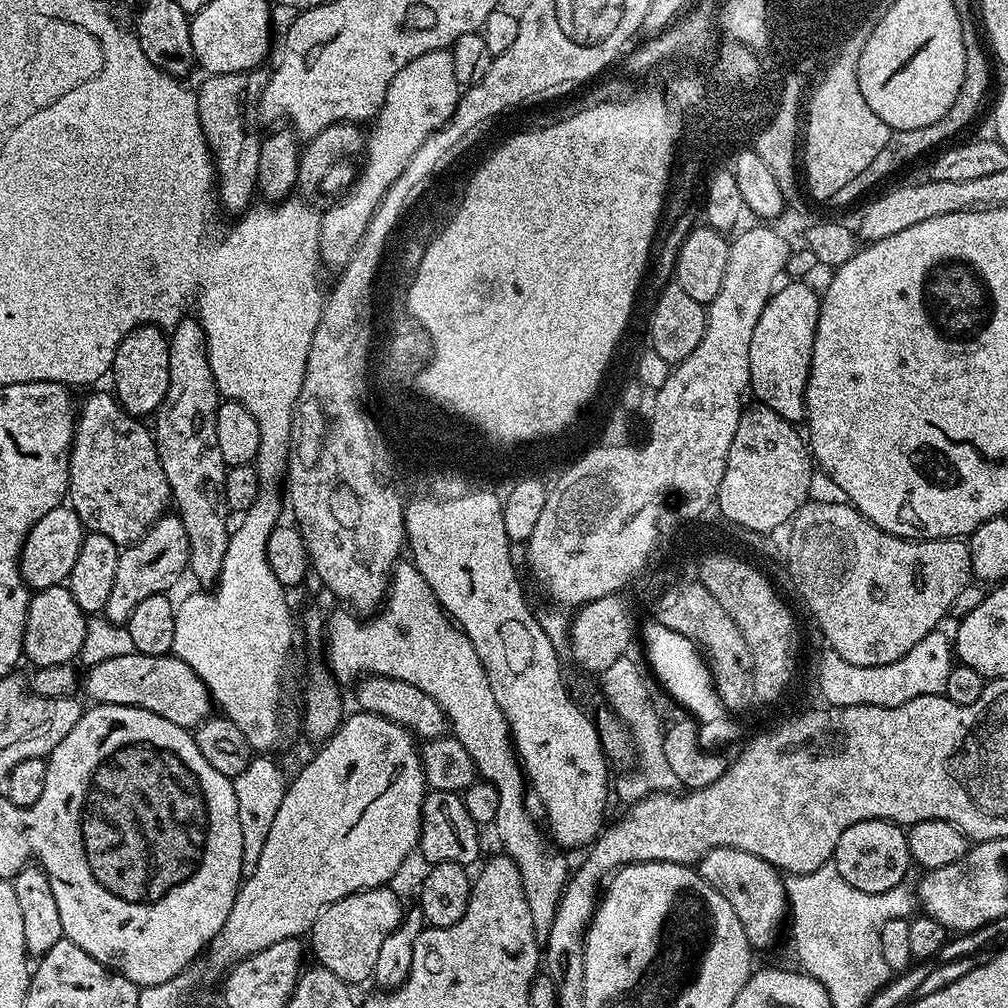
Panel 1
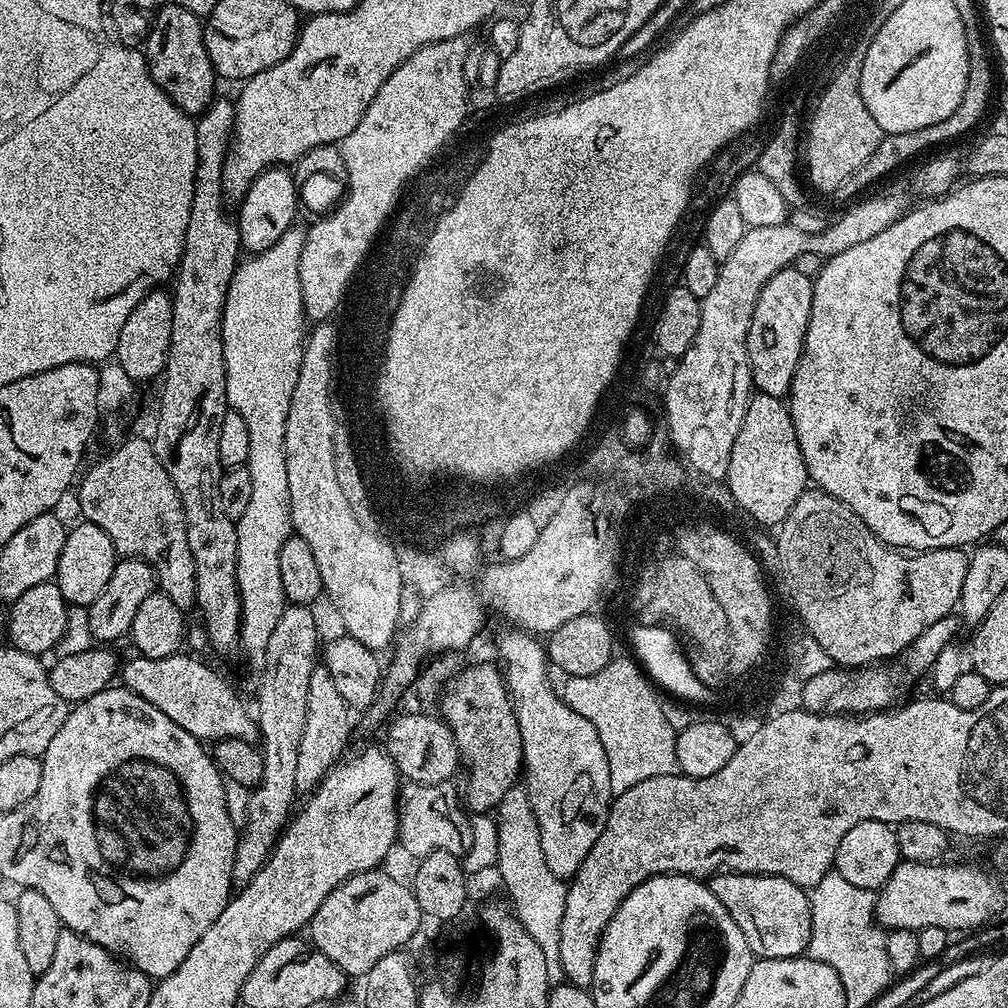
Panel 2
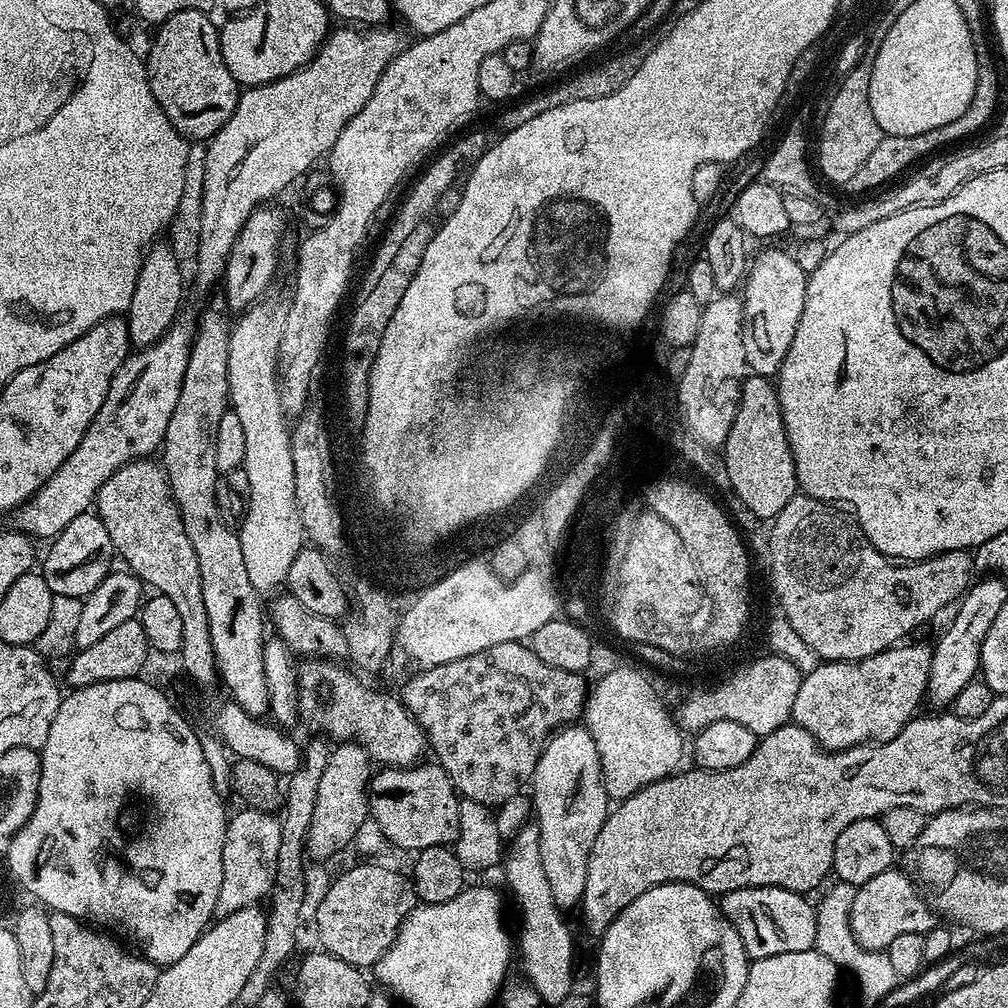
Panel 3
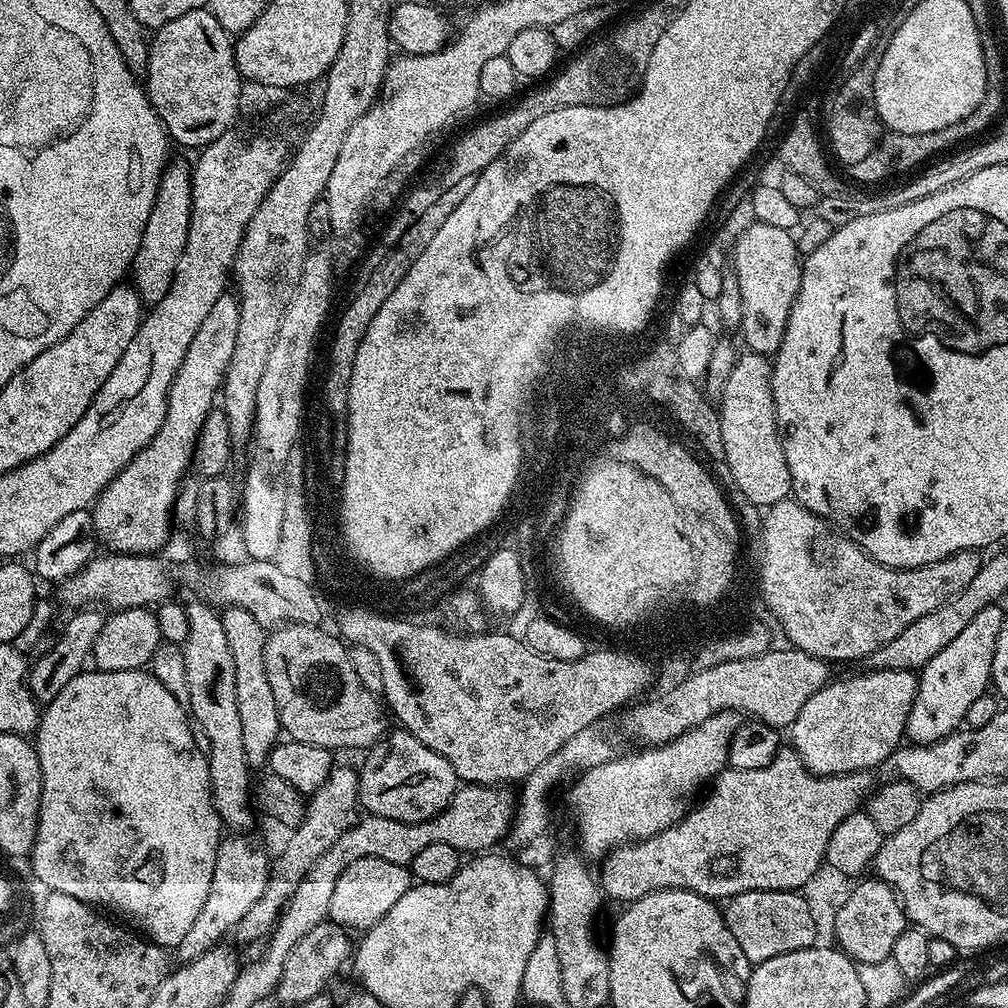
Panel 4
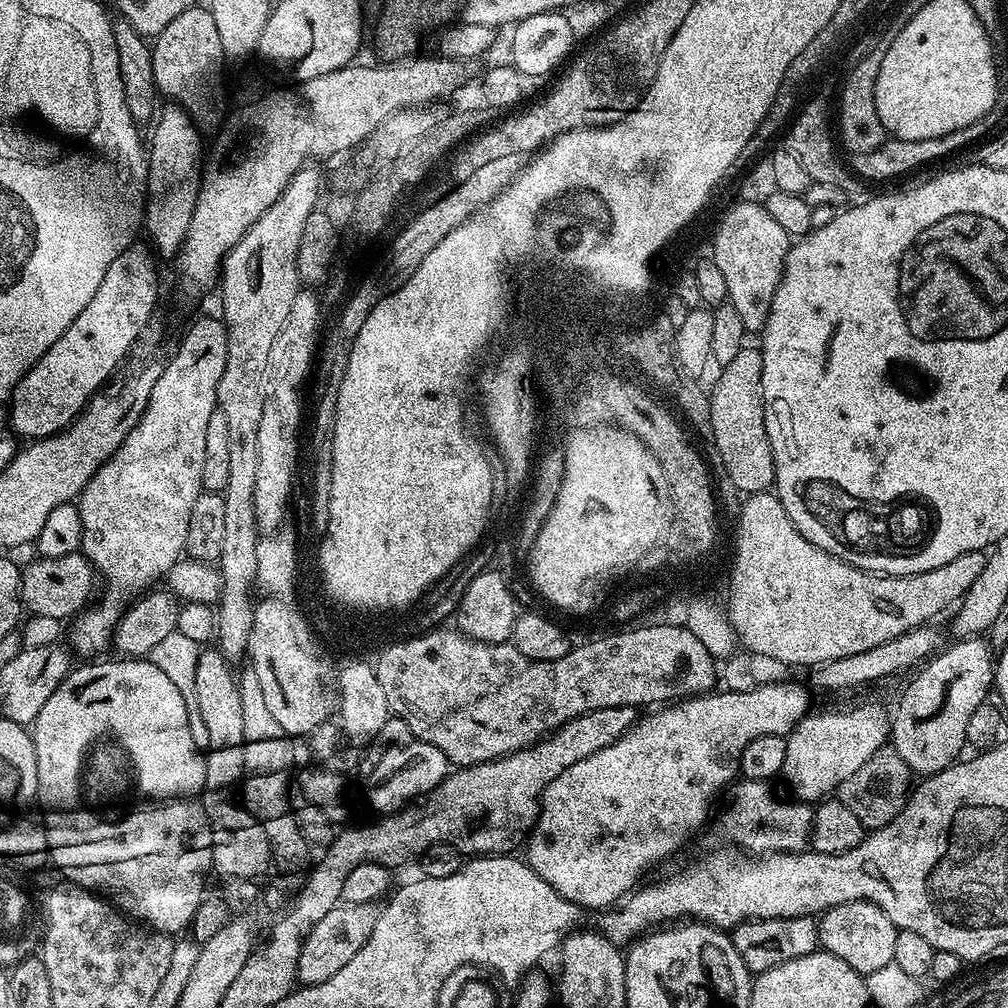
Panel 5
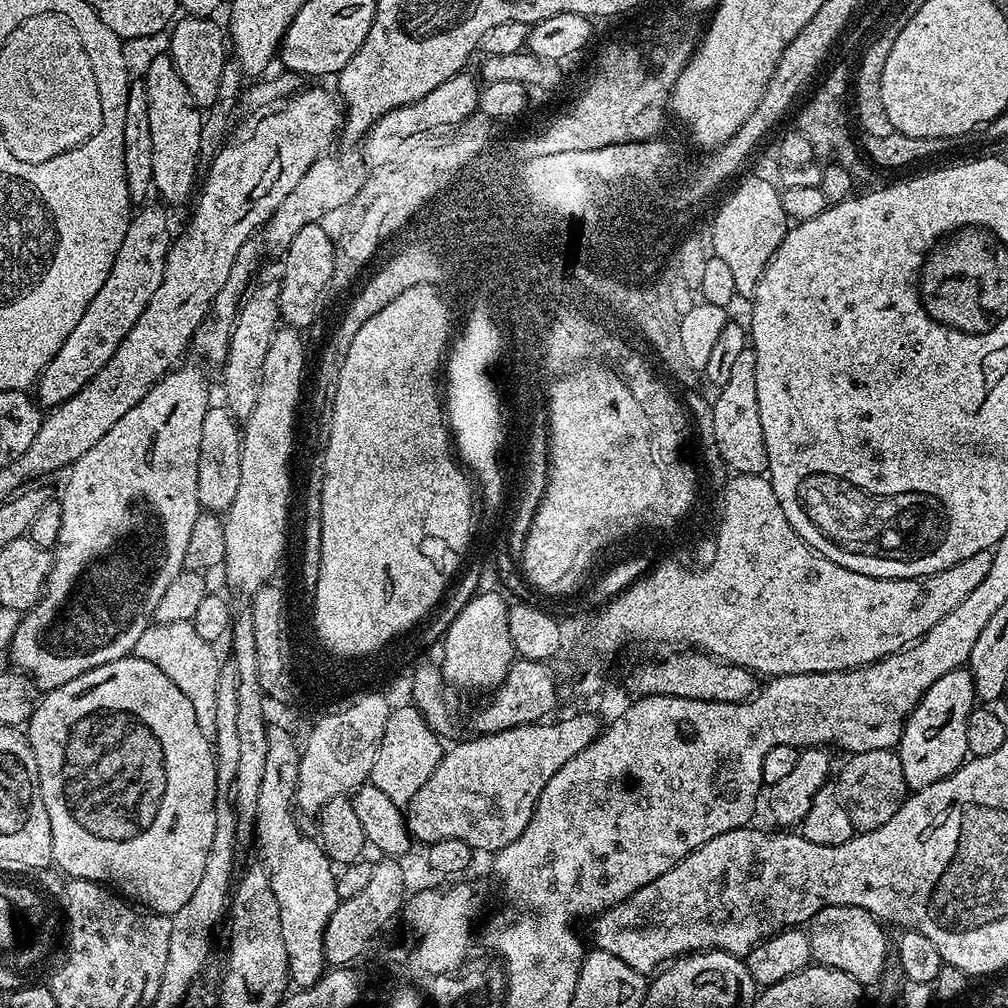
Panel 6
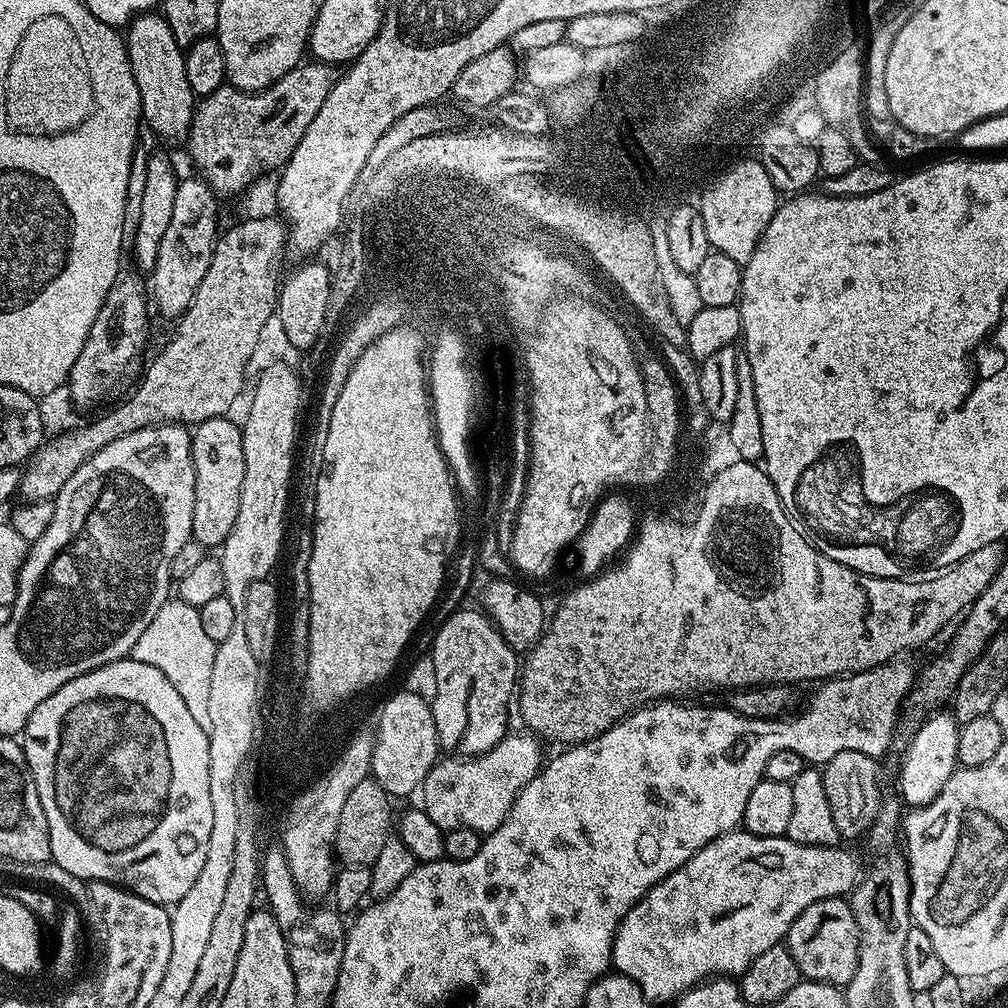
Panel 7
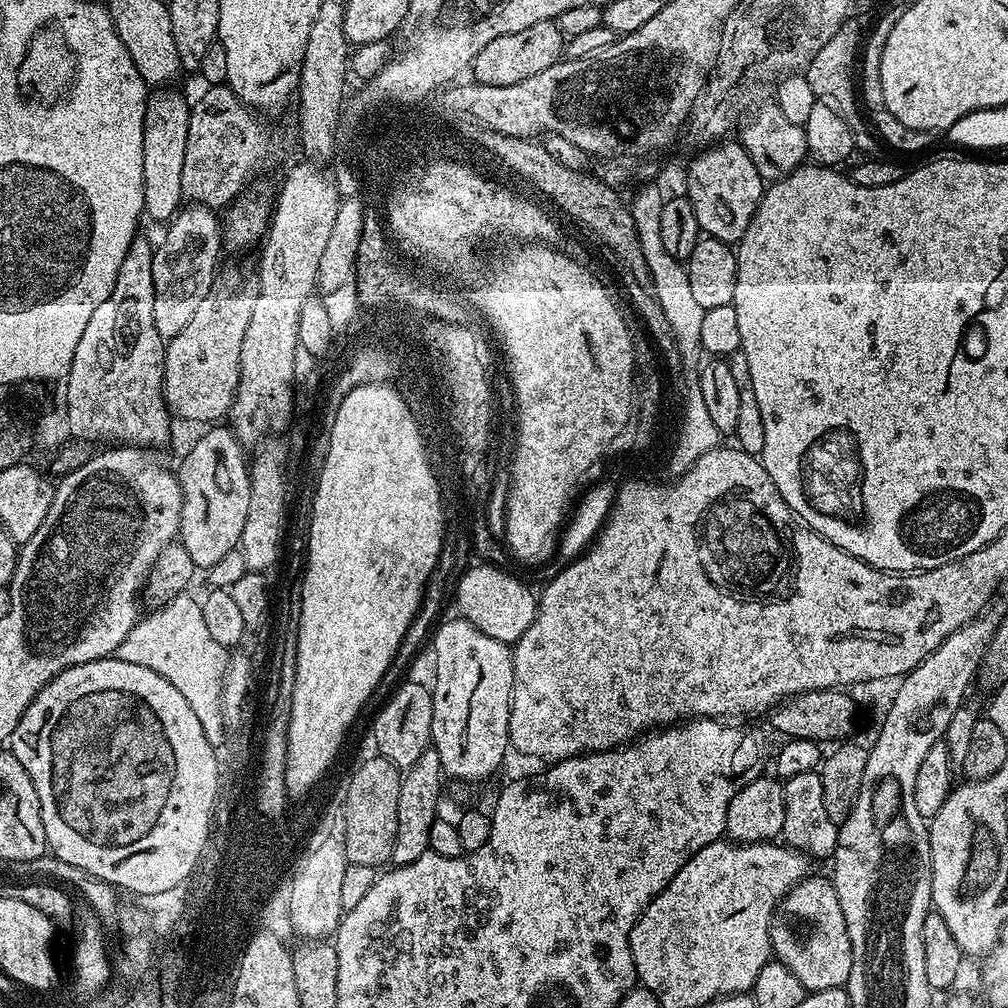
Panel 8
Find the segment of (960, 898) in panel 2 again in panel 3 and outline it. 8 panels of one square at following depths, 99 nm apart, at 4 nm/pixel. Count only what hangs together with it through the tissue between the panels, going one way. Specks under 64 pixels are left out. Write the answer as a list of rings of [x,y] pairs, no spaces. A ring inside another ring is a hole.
[[[896,866],[882,870],[882,874],[870,878],[870,882],[859,885],[850,906],[850,930],[857,942],[871,952],[887,950],[898,934],[923,934],[937,924],[937,913],[922,895],[917,881]]]

